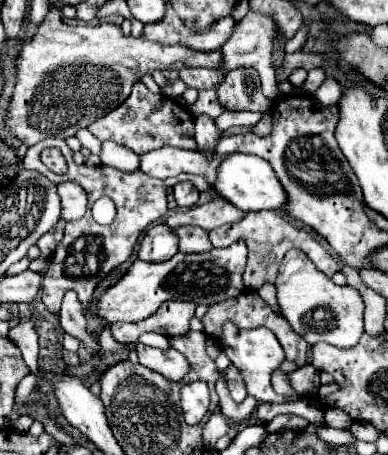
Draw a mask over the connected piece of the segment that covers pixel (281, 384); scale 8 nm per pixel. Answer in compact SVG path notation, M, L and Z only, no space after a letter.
M275 371L275 373L273 373L273 389L275 389L277 393L281 393L281 395L291 397L291 399L299 399L299 395L297 395L297 393L291 393L291 391L289 391L287 375L285 375L285 373L281 373L281 371Z

